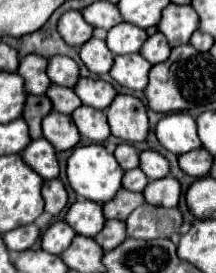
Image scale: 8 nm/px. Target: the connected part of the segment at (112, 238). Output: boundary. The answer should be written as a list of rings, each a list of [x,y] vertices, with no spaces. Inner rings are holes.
[[[106,220],[106,226],[100,234],[96,234],[96,242],[108,252],[112,250],[112,246],[120,246],[120,242],[124,242],[128,238],[126,234],[126,222],[122,220]]]

